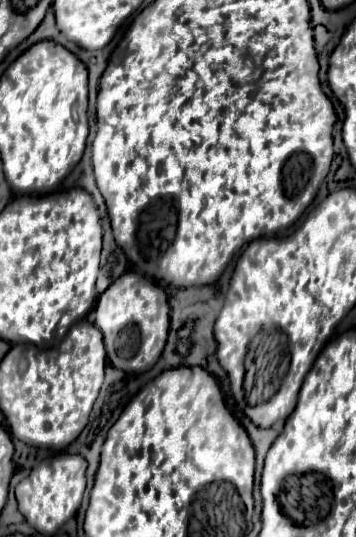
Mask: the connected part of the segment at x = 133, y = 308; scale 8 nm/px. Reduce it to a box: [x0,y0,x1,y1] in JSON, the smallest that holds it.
[95,271,169,371]

